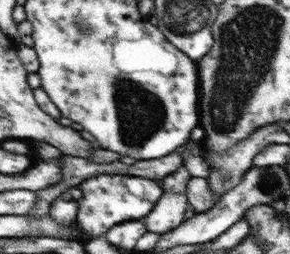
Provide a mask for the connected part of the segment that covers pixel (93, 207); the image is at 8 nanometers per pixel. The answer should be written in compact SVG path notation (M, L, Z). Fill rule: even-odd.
M100 174L84 180L78 188L84 197L77 201L79 212L76 213L74 225L90 238L102 236L120 222L143 219L155 207L163 192L154 180L120 174Z

